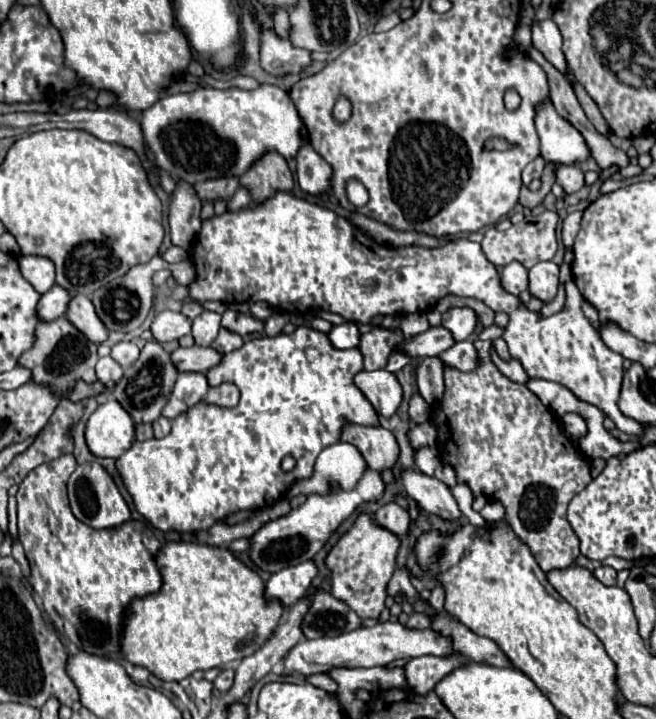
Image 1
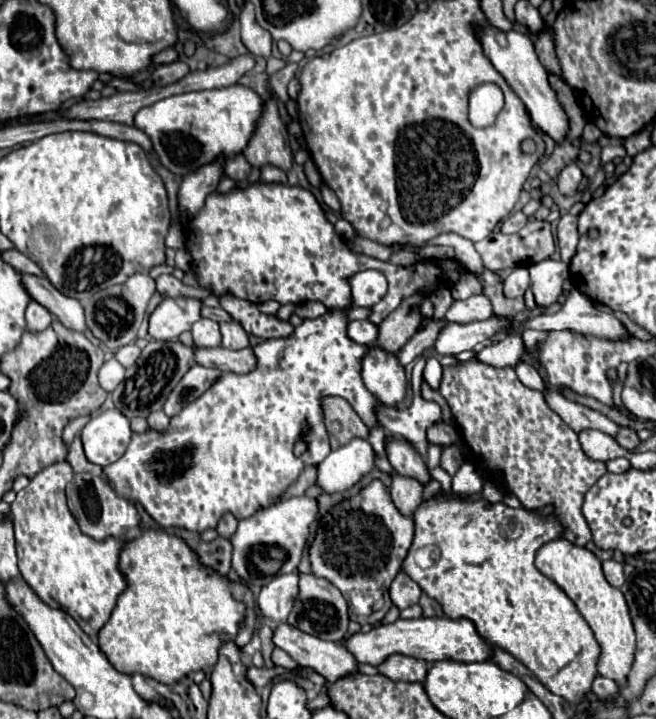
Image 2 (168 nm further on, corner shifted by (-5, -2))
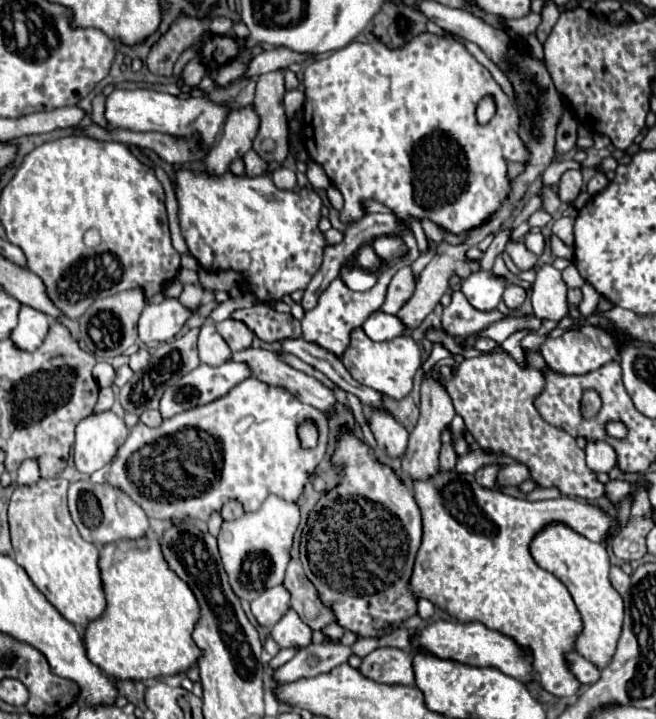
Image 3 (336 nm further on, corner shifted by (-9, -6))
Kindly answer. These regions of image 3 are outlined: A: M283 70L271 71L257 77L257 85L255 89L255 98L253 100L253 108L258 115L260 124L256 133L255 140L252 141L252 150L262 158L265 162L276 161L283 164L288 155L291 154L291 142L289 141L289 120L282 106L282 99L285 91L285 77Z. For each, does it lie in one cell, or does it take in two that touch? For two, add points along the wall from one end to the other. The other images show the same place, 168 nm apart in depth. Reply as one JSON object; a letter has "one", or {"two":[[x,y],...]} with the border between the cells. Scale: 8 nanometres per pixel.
{"A":"one"}

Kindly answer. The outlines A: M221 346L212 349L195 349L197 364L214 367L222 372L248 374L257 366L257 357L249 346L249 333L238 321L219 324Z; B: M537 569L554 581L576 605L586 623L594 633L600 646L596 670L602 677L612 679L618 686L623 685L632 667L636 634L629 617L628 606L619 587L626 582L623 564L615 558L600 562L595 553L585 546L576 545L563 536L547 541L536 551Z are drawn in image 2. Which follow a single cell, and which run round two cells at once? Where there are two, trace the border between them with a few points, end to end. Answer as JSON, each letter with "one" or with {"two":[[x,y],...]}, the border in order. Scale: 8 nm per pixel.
{"A":{"two":[[220,346],[233,349],[248,346]]},"B":{"two":[[601,562],[604,577],[613,586],[618,588]]}}

